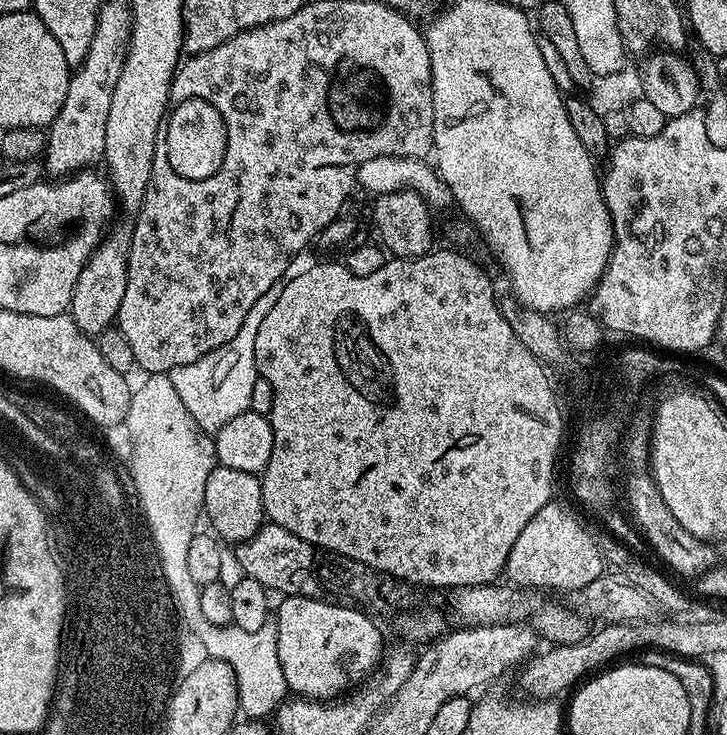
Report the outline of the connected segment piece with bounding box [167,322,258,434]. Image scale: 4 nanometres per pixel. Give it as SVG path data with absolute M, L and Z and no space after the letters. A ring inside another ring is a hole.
M249 322L218 350L198 358L198 362L190 362L167 372L190 417L203 432L215 434L226 426L226 422L230 422L230 418L238 418L238 414L249 411L250 393L254 391L254 382L258 378L254 358L255 333L256 324Z

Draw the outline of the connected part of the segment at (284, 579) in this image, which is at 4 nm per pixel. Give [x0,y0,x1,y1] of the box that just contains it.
[234,522,322,597]

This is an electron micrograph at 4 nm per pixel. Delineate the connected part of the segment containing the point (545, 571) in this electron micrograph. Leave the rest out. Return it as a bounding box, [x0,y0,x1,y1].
[506,502,605,594]

